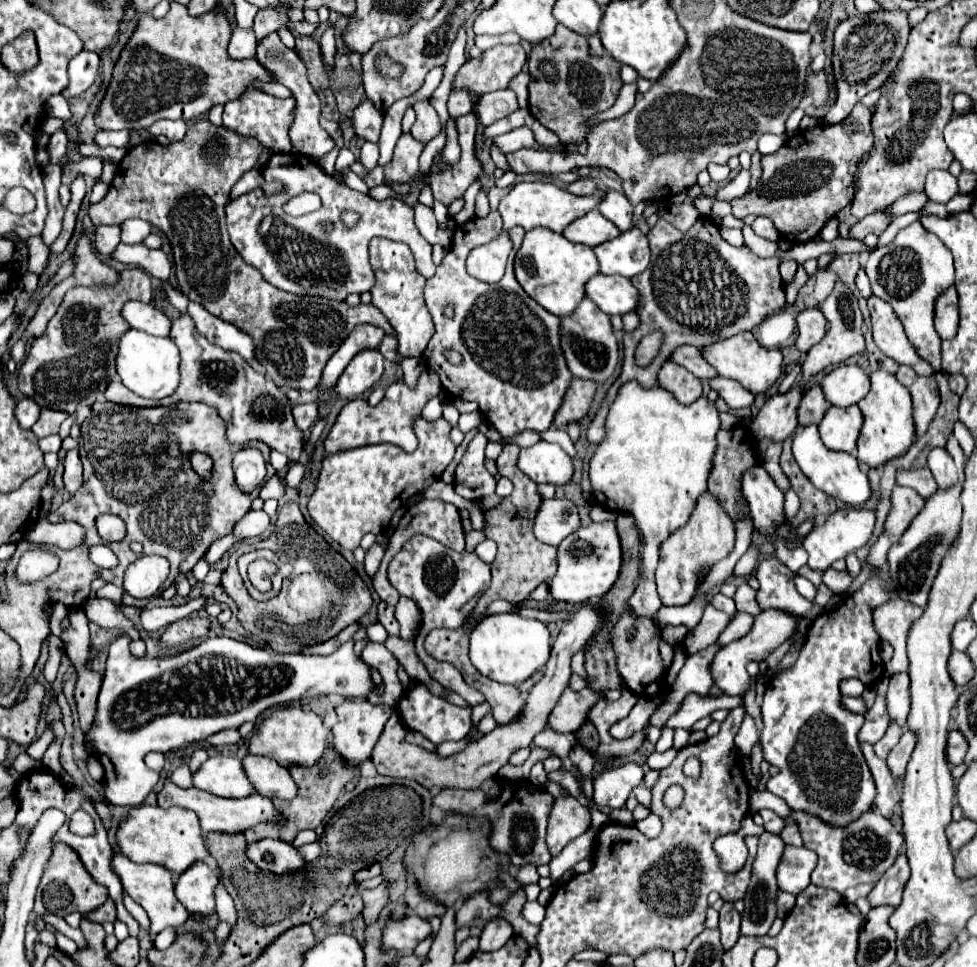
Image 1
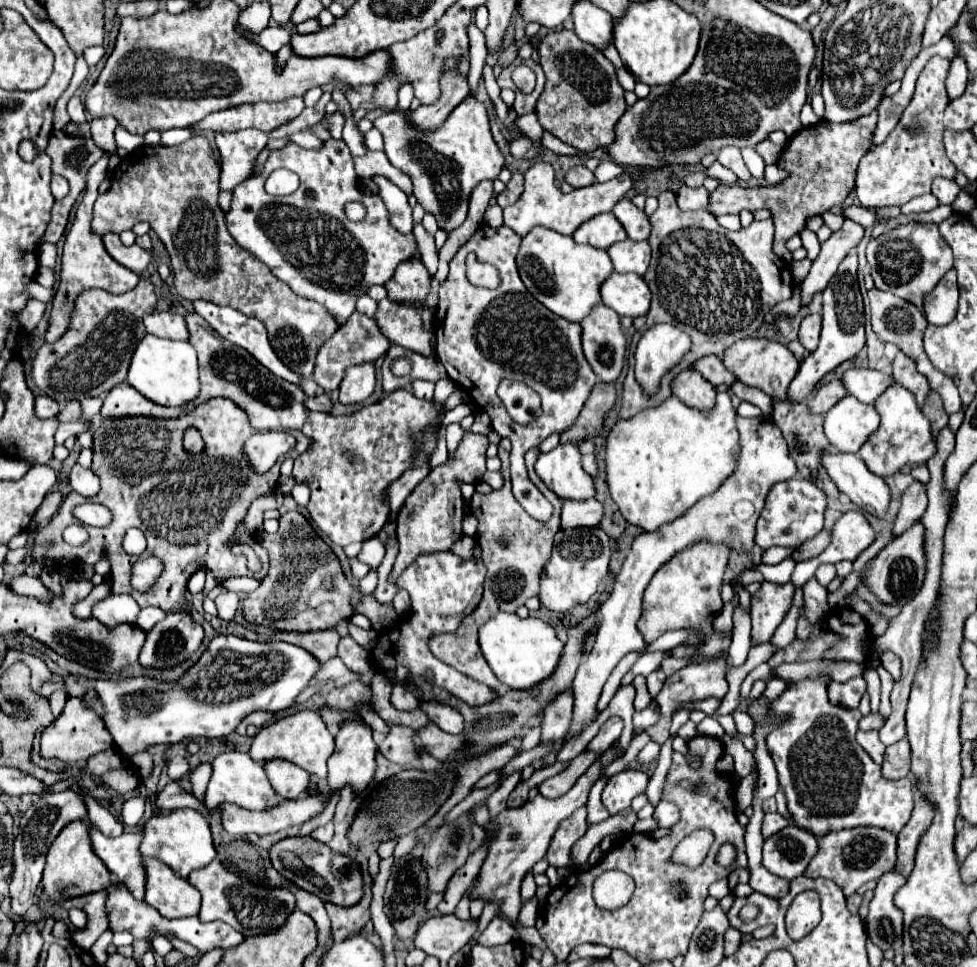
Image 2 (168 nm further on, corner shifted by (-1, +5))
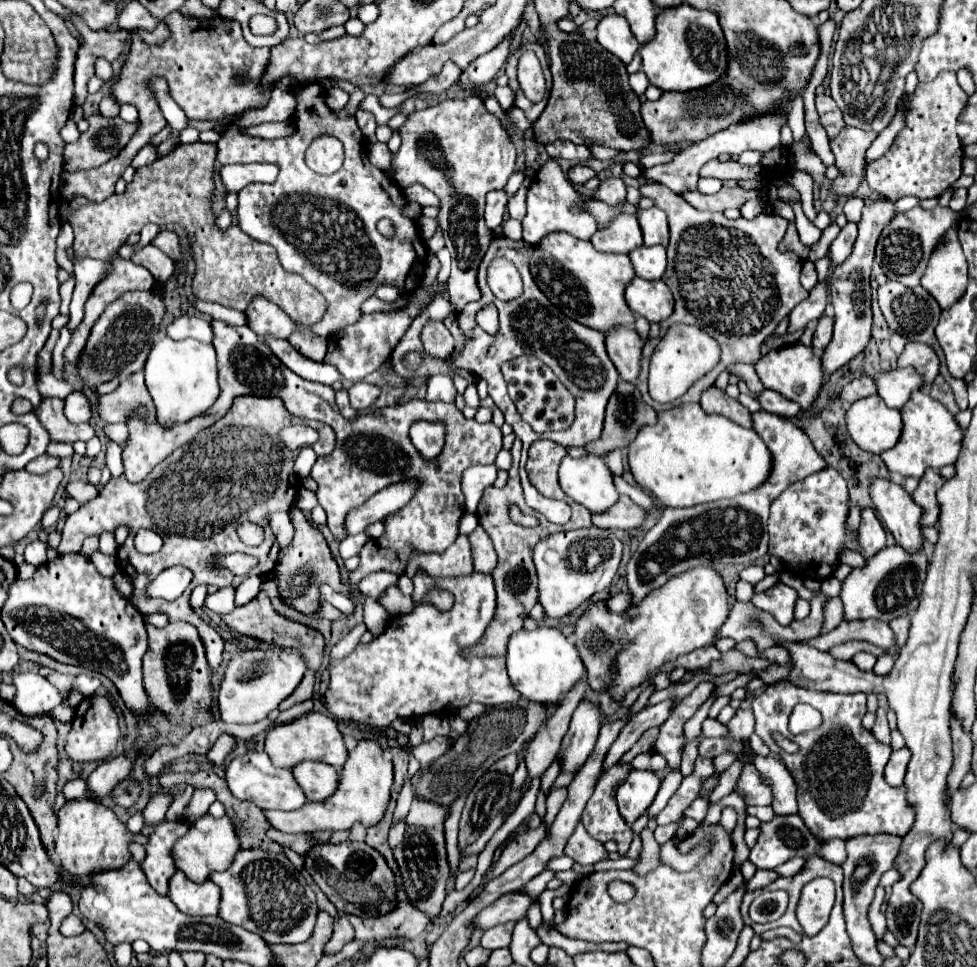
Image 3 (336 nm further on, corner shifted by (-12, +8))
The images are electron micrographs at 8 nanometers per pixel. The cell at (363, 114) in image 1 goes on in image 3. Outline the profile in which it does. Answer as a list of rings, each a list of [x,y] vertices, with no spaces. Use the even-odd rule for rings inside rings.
[[[470,94],[468,98],[460,100],[446,100],[440,102],[432,108],[412,112],[408,114],[406,122],[398,128],[398,134],[402,136],[402,146],[394,158],[394,178],[396,182],[406,188],[414,182],[420,182],[428,190],[432,190],[440,198],[440,212],[436,218],[432,218],[432,228],[424,230],[434,230],[442,228],[444,230],[444,240],[446,248],[452,254],[452,272],[450,272],[450,302],[452,308],[458,312],[460,306],[480,300],[480,290],[476,288],[476,272],[478,264],[484,258],[484,252],[488,250],[488,244],[492,240],[492,230],[486,228],[484,224],[484,200],[490,190],[504,188],[510,174],[514,172],[516,164],[516,148],[502,126],[502,122],[484,108],[484,102],[478,94]]]

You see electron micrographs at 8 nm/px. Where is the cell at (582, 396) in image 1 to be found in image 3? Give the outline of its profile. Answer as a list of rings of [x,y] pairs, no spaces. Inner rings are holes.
[[[618,382],[606,406],[602,434],[598,440],[588,442],[586,450],[590,454],[604,456],[610,450],[624,448],[634,440],[640,426],[654,422],[656,412],[642,400],[638,388],[630,382]]]

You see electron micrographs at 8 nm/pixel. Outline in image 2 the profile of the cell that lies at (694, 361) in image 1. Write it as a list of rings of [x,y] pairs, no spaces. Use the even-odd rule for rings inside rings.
[[[707,355],[707,357],[701,357],[697,363],[695,363],[695,371],[699,371],[711,385],[731,385],[737,381],[737,377],[727,371],[727,367],[723,365],[723,361],[715,355]]]

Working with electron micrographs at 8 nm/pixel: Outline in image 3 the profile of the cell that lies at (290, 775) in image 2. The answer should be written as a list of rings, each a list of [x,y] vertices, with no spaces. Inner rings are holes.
[[[300,762],[292,768],[292,776],[308,800],[326,800],[336,790],[338,772],[324,762]]]

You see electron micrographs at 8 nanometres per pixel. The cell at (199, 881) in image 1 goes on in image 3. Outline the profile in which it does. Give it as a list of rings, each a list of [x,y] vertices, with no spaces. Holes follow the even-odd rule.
[[[240,850],[222,872],[212,872],[210,880],[222,892],[218,916],[230,924],[260,934],[268,944],[300,944],[308,940],[316,922],[316,896],[302,874],[296,874],[284,854],[264,850]]]

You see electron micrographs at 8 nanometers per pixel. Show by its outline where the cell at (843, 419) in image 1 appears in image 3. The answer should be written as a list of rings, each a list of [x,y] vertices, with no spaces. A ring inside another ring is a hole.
[[[874,394],[848,406],[846,430],[862,450],[880,454],[900,438],[902,418],[896,408],[888,408]]]

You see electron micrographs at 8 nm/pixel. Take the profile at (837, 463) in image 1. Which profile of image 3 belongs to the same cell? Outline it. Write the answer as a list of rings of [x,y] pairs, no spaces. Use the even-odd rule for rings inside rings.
[[[874,478],[870,484],[870,498],[896,542],[908,552],[916,552],[924,544],[920,532],[922,508],[914,504],[912,496],[892,480]]]

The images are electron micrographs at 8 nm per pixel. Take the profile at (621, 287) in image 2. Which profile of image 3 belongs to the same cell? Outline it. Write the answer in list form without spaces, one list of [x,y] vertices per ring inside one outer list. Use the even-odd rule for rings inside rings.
[[[634,276],[630,280],[630,284],[626,286],[626,302],[628,302],[632,312],[644,316],[648,322],[660,322],[660,320],[668,318],[672,314],[672,308],[674,308],[672,292],[668,290],[668,286],[662,280],[644,280],[638,276]]]

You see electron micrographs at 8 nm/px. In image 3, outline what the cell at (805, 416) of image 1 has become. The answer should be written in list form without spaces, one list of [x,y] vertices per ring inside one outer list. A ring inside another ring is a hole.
[[[862,376],[862,378],[856,378],[850,384],[846,384],[842,388],[842,392],[838,394],[838,398],[846,404],[852,404],[852,402],[856,402],[860,398],[866,398],[866,396],[872,396],[872,394],[876,394],[874,380],[870,376]]]

